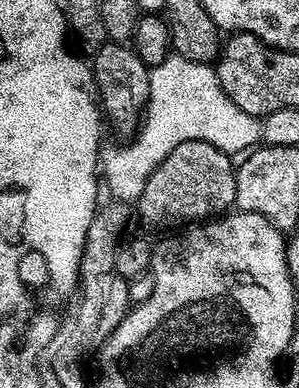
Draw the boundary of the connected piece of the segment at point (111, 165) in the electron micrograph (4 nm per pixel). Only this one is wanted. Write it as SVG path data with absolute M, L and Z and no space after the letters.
M170 54L162 64L150 69L149 100L143 121L140 123L133 140L134 142L126 150L120 150L119 147L113 146L110 150L109 147L102 149L99 155L99 162L103 167L104 185L105 182L109 185L109 190L113 193L112 197L116 201L126 204L133 204L138 201L144 190L144 185L147 184L148 178L155 172L160 162L168 156L173 148L178 147L184 141L206 141L207 144L221 149L223 153L231 155L241 148L256 147L261 142L261 124L258 119L243 112L227 97L218 82L216 69L212 65Z

